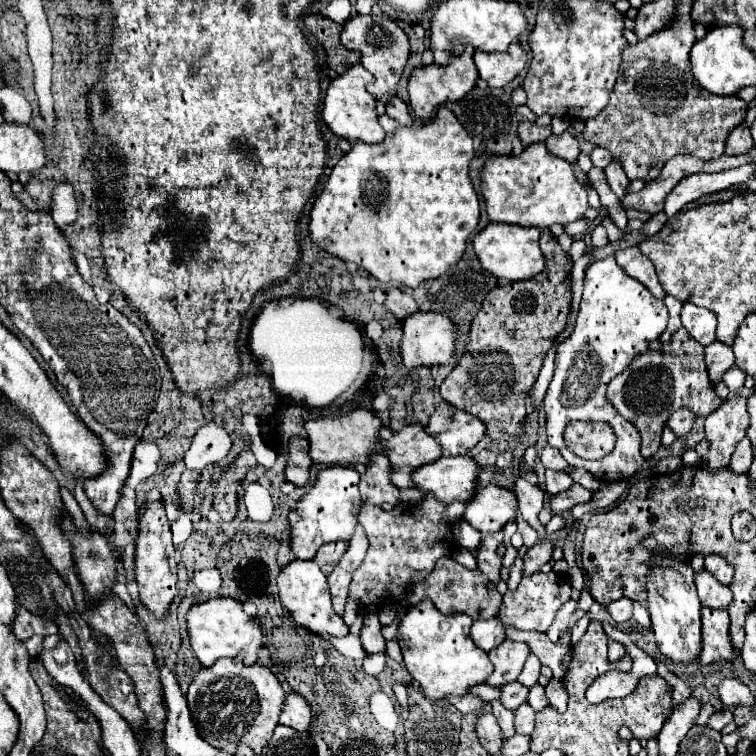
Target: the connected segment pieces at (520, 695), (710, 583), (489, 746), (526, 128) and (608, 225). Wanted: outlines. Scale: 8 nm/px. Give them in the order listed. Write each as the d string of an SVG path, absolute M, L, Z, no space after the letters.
M510 682L508 686L502 686L502 696L500 702L508 708L508 710L516 710L520 704L524 704L528 700L528 692L530 688L526 688L520 682Z
M706 570L698 572L694 576L696 588L698 588L698 596L702 606L708 606L712 610L728 610L728 606L732 604L732 590L726 586L720 586L720 582L716 582L716 578L712 578L712 574L706 574Z
M480 714L476 734L478 734L480 744L484 746L484 750L488 754L500 754L502 742L506 738L502 736L502 730L500 730L500 726L498 726L498 722L496 722L496 718L492 714Z
M524 120L520 124L518 136L520 136L524 146L532 146L532 144L544 142L548 136L552 136L552 126L538 126L538 124L532 124L532 122Z
M604 218L602 224L604 224L604 228L608 230L608 240L610 240L610 244L618 244L618 242L624 238L624 232L620 232L620 228L618 228L610 218Z

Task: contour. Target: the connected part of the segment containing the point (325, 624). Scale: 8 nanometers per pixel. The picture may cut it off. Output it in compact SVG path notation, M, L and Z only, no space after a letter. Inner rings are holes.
M330 542L318 550L316 558L294 560L288 566L284 566L282 572L278 574L278 596L280 596L282 606L292 612L294 620L300 626L306 626L314 634L322 634L322 636L348 636L350 634L350 628L346 626L342 616L338 616L334 612L328 578L322 572L324 564L338 564L338 560L346 552L346 548L348 548L348 542Z

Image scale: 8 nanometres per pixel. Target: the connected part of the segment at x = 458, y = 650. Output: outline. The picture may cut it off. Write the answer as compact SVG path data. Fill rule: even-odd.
M422 600L410 608L400 620L398 644L404 654L404 666L412 678L422 686L424 696L440 700L448 696L468 696L470 688L484 684L492 674L492 662L484 650L480 650L470 636L472 618L466 614L446 616L430 600Z

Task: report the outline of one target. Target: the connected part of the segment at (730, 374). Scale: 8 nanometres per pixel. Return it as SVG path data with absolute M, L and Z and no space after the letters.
M732 366L726 374L724 374L724 382L730 390L738 390L744 386L744 380L746 380L746 374L738 368L738 366Z

